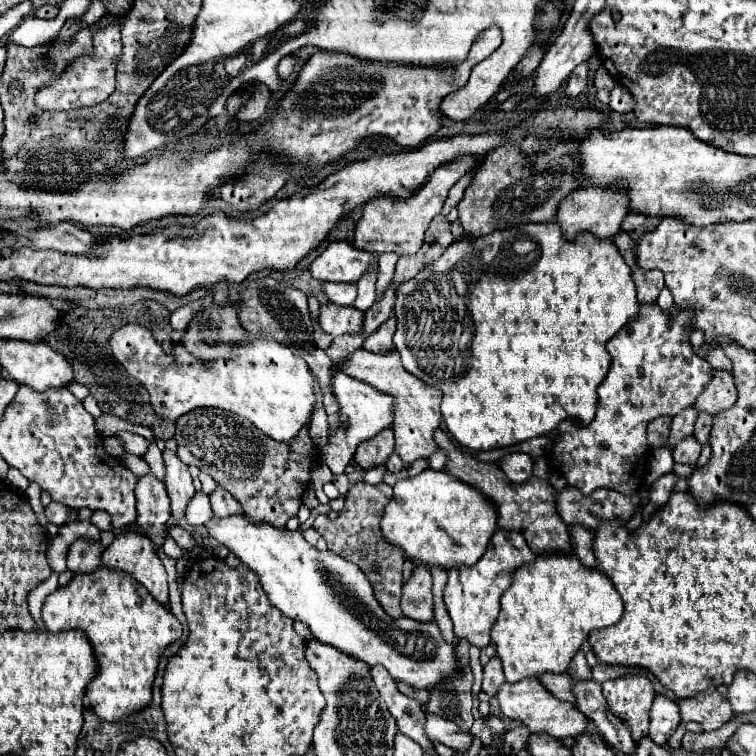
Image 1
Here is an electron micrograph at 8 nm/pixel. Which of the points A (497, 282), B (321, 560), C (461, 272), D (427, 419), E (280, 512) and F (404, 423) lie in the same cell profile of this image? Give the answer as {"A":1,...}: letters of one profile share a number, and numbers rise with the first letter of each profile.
{"A":1,"B":2,"C":1,"D":3,"E":4,"F":3}

